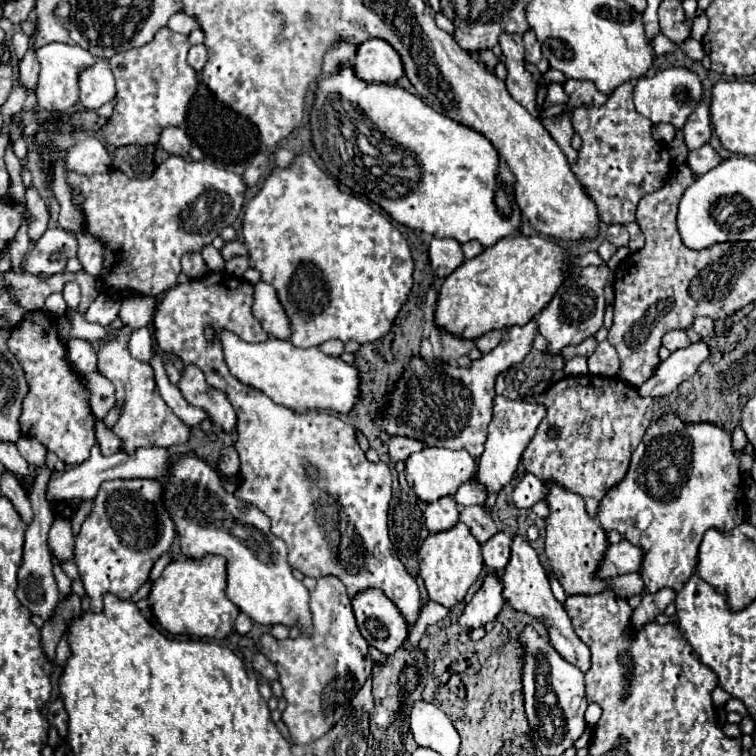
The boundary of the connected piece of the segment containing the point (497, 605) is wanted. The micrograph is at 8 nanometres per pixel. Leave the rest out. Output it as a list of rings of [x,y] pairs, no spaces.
[[[489,572],[483,586],[475,592],[473,600],[469,604],[465,604],[465,610],[459,616],[461,628],[473,630],[473,628],[485,626],[487,622],[495,620],[503,608],[501,588],[503,588],[503,584]]]

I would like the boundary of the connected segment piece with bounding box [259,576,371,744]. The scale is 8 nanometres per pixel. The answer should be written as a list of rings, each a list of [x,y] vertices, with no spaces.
[[[337,576],[319,578],[315,590],[311,592],[309,608],[315,626],[313,638],[299,636],[295,640],[275,640],[271,634],[263,634],[259,638],[259,650],[275,664],[279,672],[279,682],[287,700],[283,722],[289,728],[293,744],[309,744],[333,728],[349,708],[353,696],[371,676],[367,642],[355,624],[353,606],[345,592],[345,584],[341,584]]]

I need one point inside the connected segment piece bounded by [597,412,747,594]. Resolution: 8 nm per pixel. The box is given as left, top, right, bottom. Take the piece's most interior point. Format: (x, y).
(683, 479)

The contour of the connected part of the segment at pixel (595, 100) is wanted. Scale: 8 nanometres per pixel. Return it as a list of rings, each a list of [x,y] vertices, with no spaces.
[[[567,80],[563,84],[563,90],[569,96],[569,112],[577,106],[601,106],[607,102],[607,94],[603,94],[593,82],[589,80]]]

